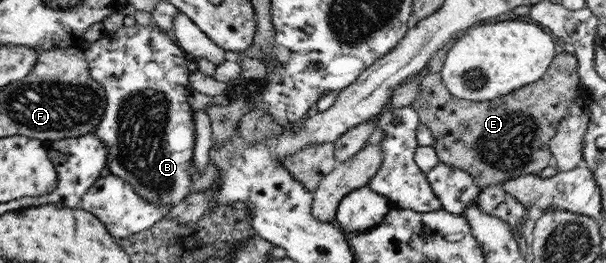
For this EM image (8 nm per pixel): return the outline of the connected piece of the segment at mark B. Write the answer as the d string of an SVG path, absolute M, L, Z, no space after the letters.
M121 26L110 38L102 37L101 39L90 43L87 49L83 49L84 56L88 60L88 67L91 69L91 75L104 86L107 93L108 106L105 107L104 118L101 119L100 125L94 130L94 136L100 138L101 141L107 145L107 171L108 174L119 176L121 179L128 181L132 184L132 188L144 197L146 200L154 204L165 204L170 206L170 209L177 203L183 201L187 197L187 188L191 186L191 160L193 160L193 142L195 142L195 126L193 126L193 110L191 106L187 106L189 102L189 68L187 68L187 60L185 54L179 50L179 45L175 46L173 40L163 34L163 30L155 26Z

